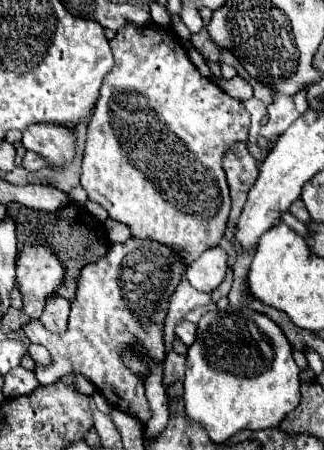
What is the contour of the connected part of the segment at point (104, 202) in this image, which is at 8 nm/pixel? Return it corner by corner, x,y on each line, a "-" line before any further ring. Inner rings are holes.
125,23
109,45
115,65
103,81
101,95
87,127
81,185
87,191
89,201
95,199
111,219
127,223
133,237
149,237
165,243
191,263
205,249
215,247
225,231
231,201
221,163
227,145
239,141
247,143
249,113
241,101
223,93
219,85
197,71
175,31
167,31
155,23
145,27
-
127,109
131,109
127,115
131,115
133,121
125,121

